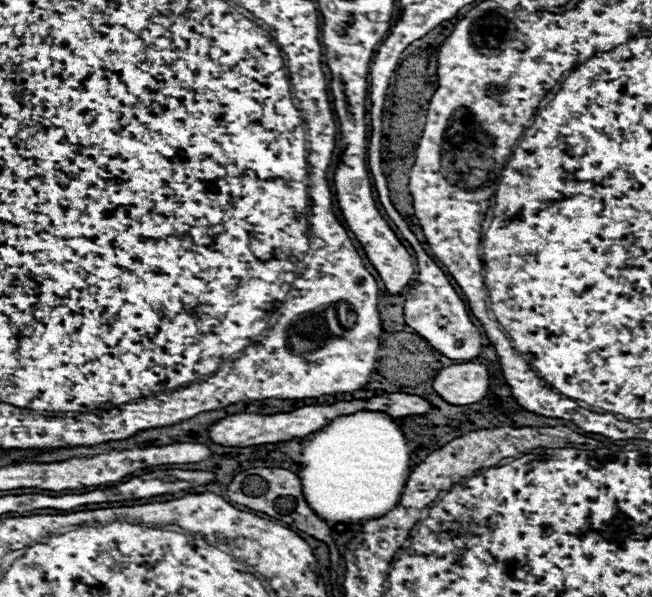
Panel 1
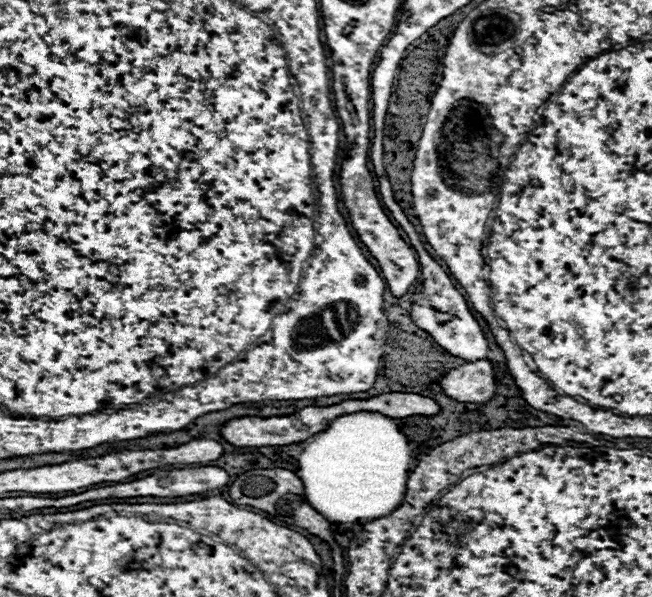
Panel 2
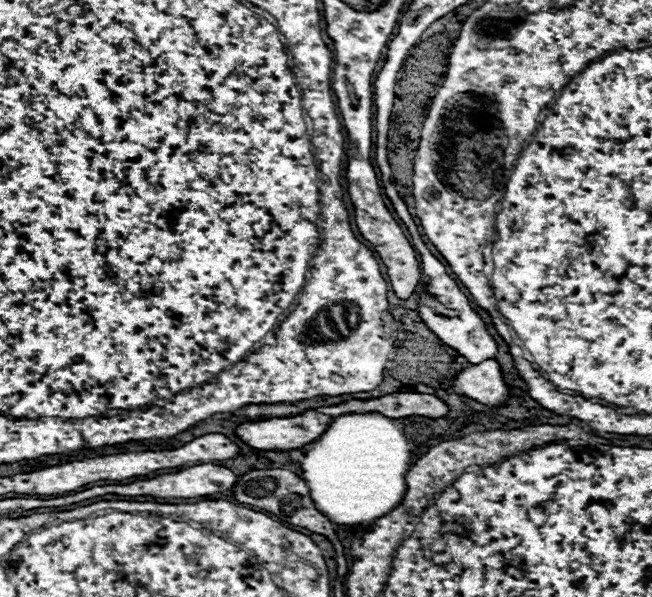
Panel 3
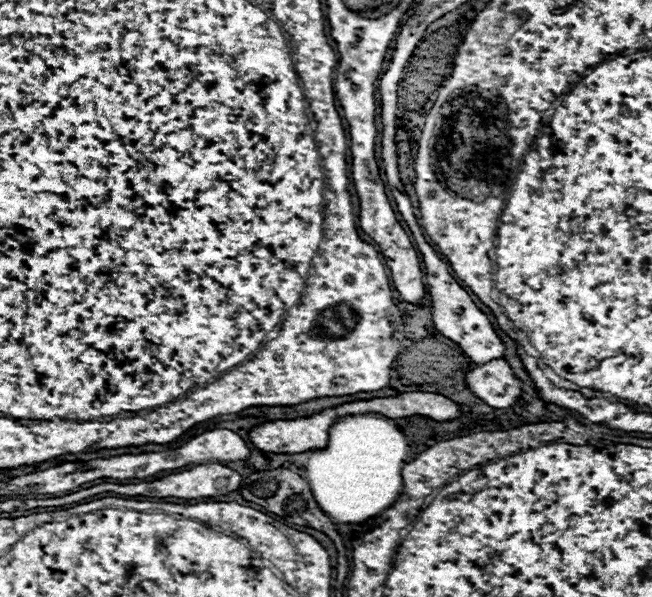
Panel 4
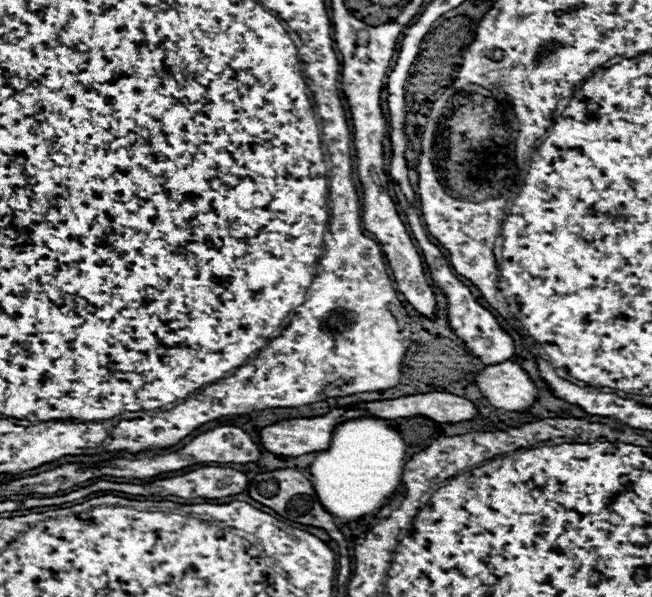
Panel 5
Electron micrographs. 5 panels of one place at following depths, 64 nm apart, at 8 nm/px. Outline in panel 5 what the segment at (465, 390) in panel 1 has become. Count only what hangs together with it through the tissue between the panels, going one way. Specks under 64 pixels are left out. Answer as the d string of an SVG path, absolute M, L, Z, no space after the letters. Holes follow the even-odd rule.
M516 362L486 366L476 376L476 384L492 406L508 412L528 410L538 398L536 384Z

